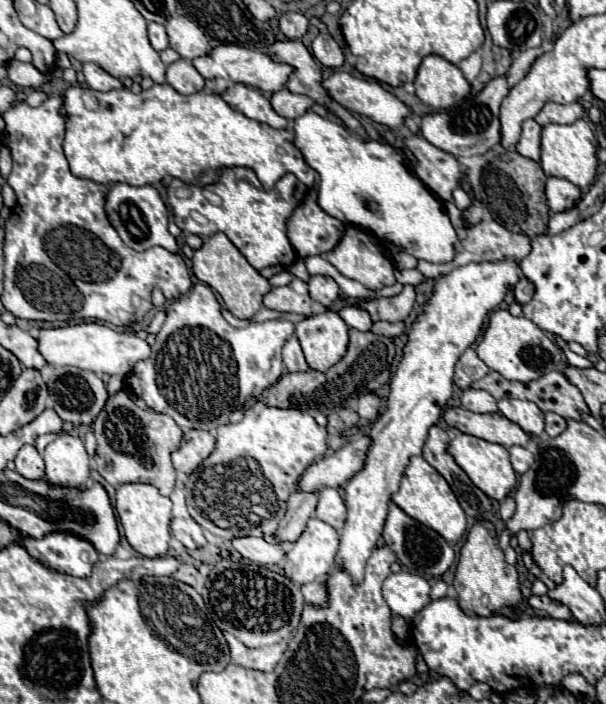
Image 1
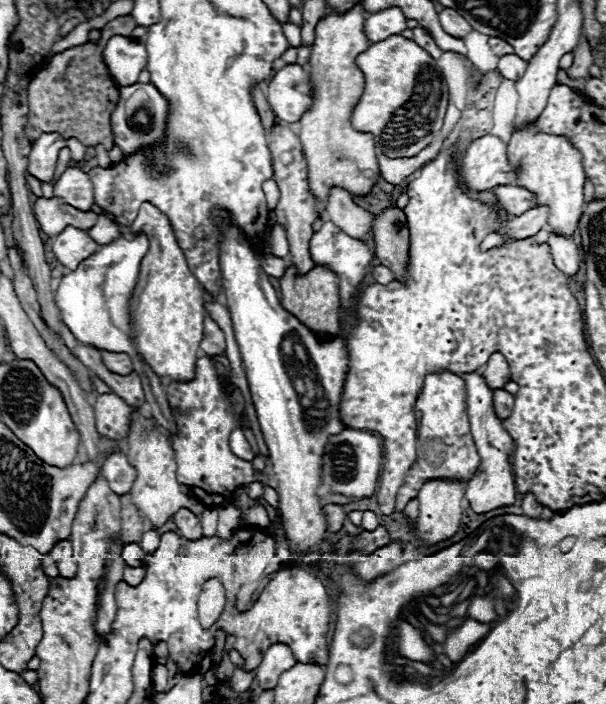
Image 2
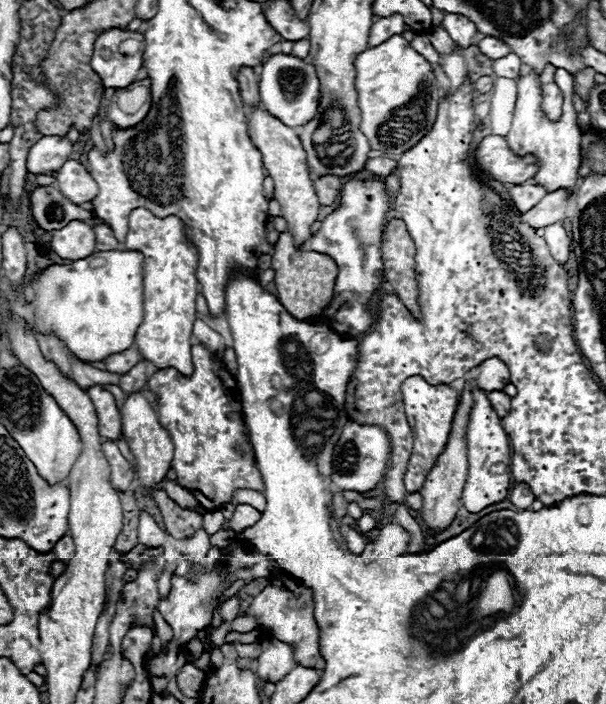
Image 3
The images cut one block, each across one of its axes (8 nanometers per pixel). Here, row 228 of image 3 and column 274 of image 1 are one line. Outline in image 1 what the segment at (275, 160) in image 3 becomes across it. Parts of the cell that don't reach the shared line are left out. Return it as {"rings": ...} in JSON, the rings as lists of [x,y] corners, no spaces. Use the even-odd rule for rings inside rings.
{"rings":[[[294,278],[288,286],[274,288],[264,296],[264,306],[276,312],[296,312],[312,314],[312,298],[308,296],[308,284]]]}

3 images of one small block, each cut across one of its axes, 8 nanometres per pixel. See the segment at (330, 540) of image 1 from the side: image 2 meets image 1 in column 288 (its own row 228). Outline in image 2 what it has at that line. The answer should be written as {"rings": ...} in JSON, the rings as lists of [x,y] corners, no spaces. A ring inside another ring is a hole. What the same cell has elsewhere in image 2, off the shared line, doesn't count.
{"rings":[[[534,126],[514,132],[508,142],[508,160],[516,170],[516,186],[524,186],[536,194],[536,206],[548,206],[548,228],[560,236],[572,236],[578,230],[584,208],[584,182],[580,152],[566,136],[536,134]]]}

